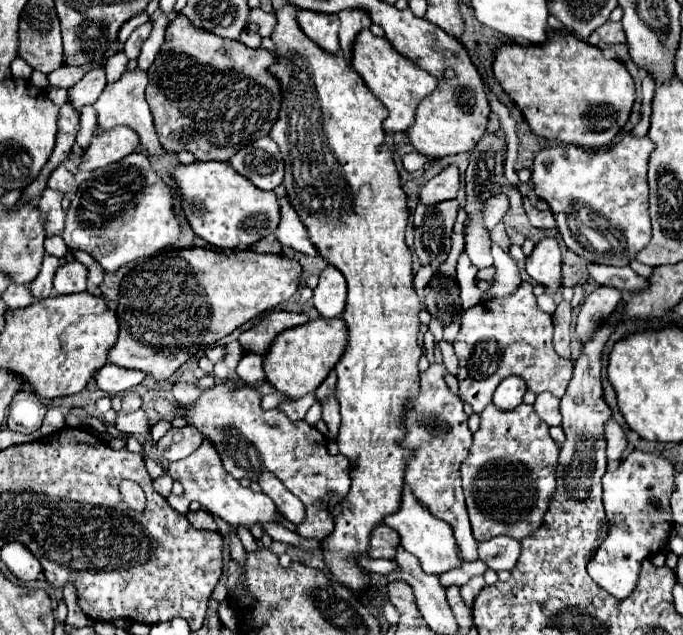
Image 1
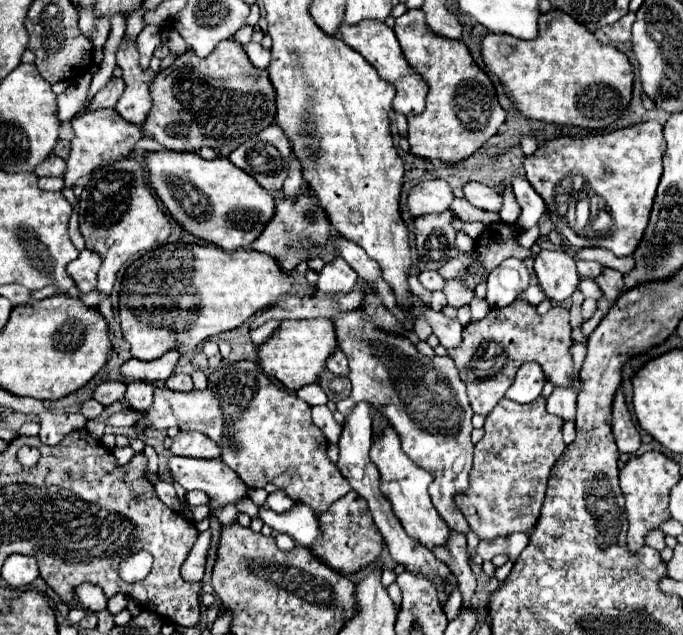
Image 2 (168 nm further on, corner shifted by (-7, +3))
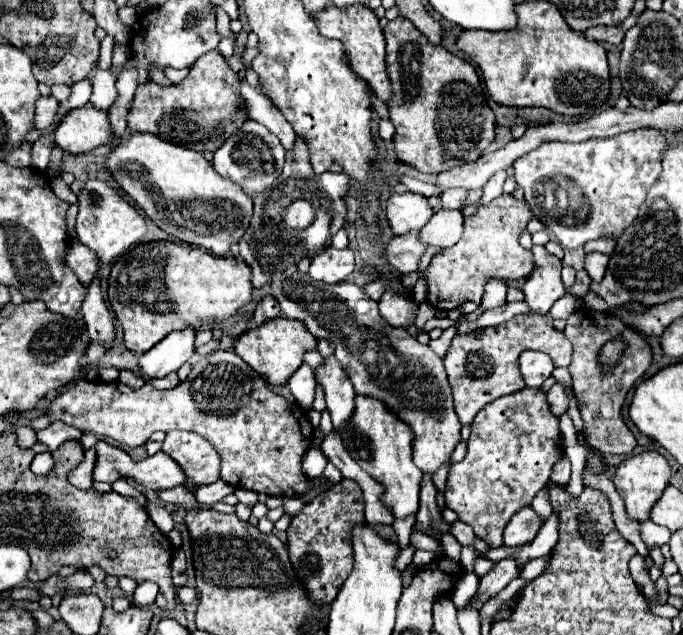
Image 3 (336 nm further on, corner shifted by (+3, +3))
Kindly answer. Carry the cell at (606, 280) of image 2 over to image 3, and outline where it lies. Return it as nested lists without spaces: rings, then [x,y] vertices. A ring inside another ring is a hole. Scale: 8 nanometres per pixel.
[[[592,252],[592,254],[586,254],[586,272],[588,276],[594,280],[594,282],[600,282],[604,278],[604,272],[606,272],[606,266],[608,266],[608,256],[606,254],[600,254],[600,252]]]

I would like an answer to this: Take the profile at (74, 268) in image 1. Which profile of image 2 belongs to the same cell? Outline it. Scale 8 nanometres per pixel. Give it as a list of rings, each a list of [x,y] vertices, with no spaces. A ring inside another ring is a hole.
[[[88,248],[80,252],[76,260],[68,264],[68,274],[74,278],[80,292],[92,292],[96,288],[96,276],[100,270],[100,256]]]

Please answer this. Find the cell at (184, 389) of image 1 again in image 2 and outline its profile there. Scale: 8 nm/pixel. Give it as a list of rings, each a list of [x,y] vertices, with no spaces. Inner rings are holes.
[[[174,374],[174,376],[170,376],[170,378],[166,380],[166,386],[168,386],[170,390],[178,390],[178,392],[194,390],[190,374]]]

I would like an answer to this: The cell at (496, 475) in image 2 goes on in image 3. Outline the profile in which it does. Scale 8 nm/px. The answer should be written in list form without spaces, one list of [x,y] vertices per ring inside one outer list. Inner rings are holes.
[[[524,388],[502,396],[482,408],[468,438],[466,458],[450,466],[444,490],[446,506],[472,526],[474,534],[490,548],[502,546],[502,532],[514,512],[532,504],[534,496],[550,480],[554,462],[562,454],[558,418],[546,404],[546,392]]]

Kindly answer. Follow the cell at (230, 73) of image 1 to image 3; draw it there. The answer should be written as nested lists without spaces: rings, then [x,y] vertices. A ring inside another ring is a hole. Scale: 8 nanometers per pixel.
[[[218,50],[208,52],[196,60],[180,84],[140,84],[128,112],[128,128],[132,132],[154,134],[166,142],[196,152],[216,152],[224,140],[228,140],[248,120],[248,112],[242,106],[238,88],[240,78],[232,72],[228,60]]]

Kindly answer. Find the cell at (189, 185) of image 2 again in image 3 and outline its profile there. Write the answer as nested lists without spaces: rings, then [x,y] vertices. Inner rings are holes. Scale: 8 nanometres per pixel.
[[[132,134],[128,140],[116,144],[114,152],[106,158],[106,166],[148,218],[186,244],[226,256],[250,226],[252,198],[238,184],[232,184],[232,180],[218,176],[212,164],[196,150],[164,142],[150,134]]]

